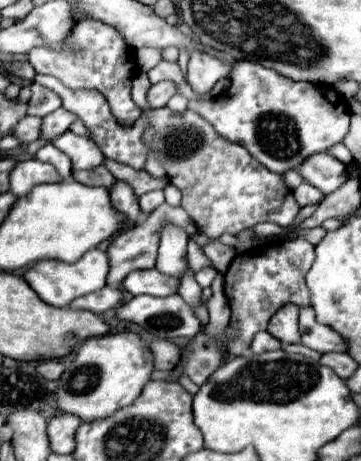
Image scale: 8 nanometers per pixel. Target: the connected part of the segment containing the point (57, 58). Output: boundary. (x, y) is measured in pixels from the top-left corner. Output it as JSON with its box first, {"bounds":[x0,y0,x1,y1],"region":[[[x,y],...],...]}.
{"bounds":[29,20,141,124],"region":[[[85,20],[75,24],[71,42],[81,48],[77,54],[65,54],[65,52],[53,52],[49,48],[37,48],[29,52],[29,64],[39,74],[51,74],[59,78],[69,88],[95,88],[99,90],[117,118],[119,124],[133,124],[141,116],[141,108],[131,100],[131,80],[139,70],[135,68],[135,54],[129,50],[121,34],[99,20]]]}

